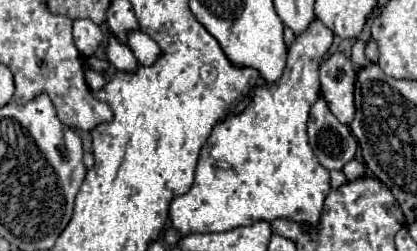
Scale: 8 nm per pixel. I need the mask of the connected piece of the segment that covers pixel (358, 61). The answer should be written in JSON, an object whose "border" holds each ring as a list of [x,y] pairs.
{"border":[[[356,39],[352,45],[352,63],[356,67],[364,67],[364,63],[368,63],[364,57],[364,47],[366,47],[366,41],[360,41],[360,39]]]}

